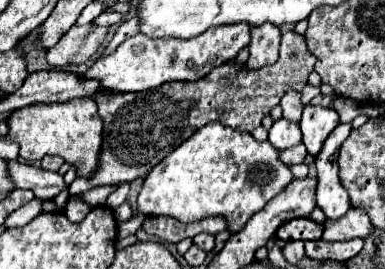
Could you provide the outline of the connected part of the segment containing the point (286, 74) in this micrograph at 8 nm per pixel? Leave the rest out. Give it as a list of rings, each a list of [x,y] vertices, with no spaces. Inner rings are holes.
[[[288,32],[282,36],[282,58],[272,66],[264,66],[262,70],[236,68],[234,62],[226,62],[196,82],[166,82],[158,86],[158,90],[146,90],[138,94],[98,92],[94,100],[98,104],[100,118],[104,120],[100,164],[90,180],[76,178],[68,186],[68,194],[74,196],[94,186],[144,178],[158,162],[162,162],[162,158],[166,158],[184,140],[188,140],[192,132],[206,126],[208,122],[220,122],[234,130],[252,132],[280,102],[284,90],[292,88],[300,92],[308,84],[314,62],[316,58],[308,52],[304,36]]]

